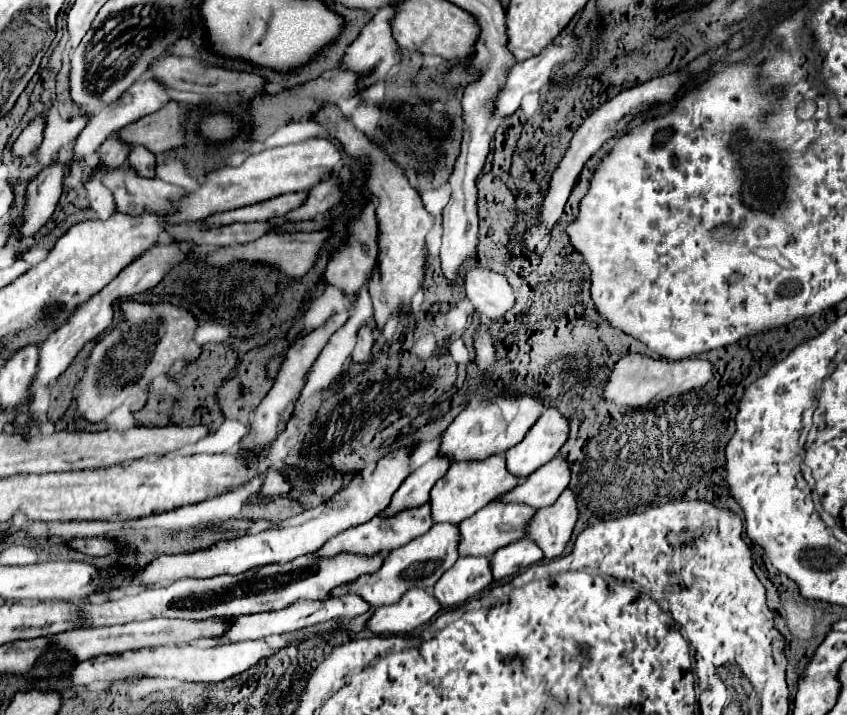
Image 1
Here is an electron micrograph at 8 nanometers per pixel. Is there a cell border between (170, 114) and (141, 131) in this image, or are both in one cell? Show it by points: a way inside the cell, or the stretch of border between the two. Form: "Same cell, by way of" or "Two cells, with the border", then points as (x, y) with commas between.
Same cell, by way of (156, 126)

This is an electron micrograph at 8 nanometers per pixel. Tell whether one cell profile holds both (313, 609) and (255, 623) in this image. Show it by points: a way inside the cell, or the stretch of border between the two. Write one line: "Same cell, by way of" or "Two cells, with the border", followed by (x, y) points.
Same cell, by way of (284, 620)

